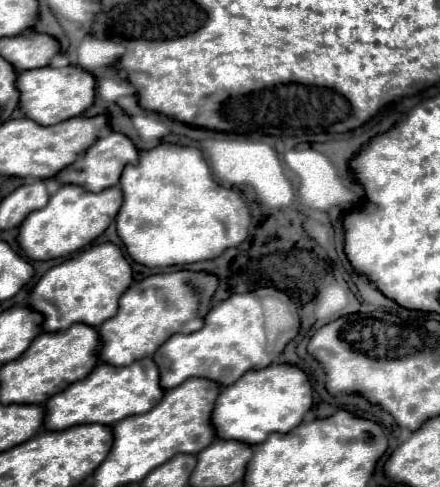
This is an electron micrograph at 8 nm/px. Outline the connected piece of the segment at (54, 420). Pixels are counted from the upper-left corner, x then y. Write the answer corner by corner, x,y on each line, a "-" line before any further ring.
150,357
134,361
128,367
98,363
86,379
68,385
64,391
56,393
44,403
42,425
48,431
62,431
84,423
100,423
110,427
124,417
150,411
156,407
156,403
160,403
160,395
164,395
164,391
158,383
158,367

